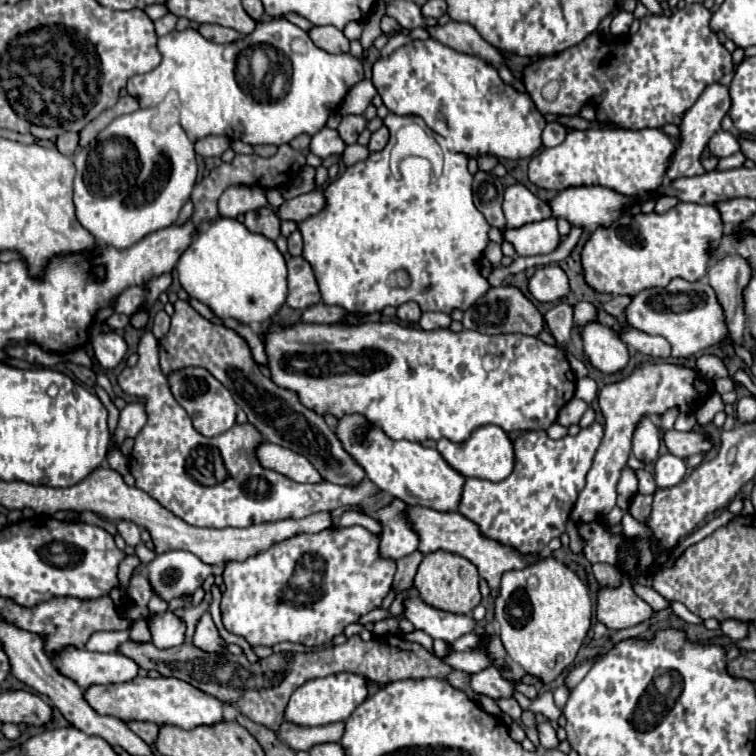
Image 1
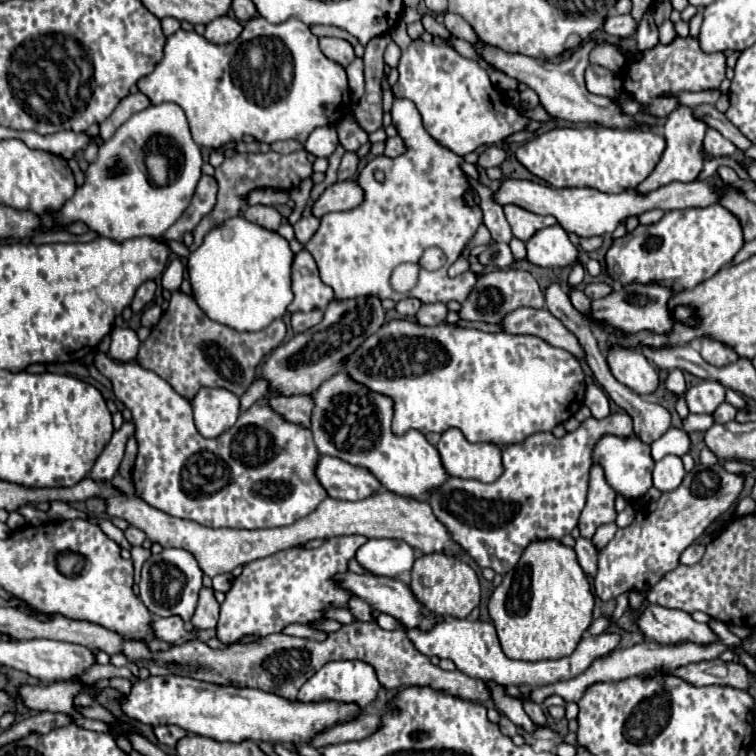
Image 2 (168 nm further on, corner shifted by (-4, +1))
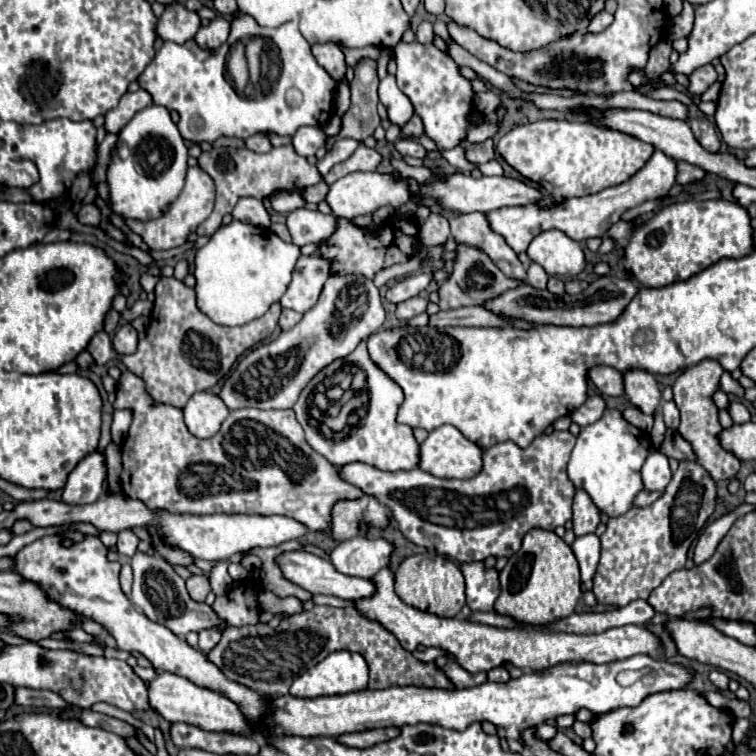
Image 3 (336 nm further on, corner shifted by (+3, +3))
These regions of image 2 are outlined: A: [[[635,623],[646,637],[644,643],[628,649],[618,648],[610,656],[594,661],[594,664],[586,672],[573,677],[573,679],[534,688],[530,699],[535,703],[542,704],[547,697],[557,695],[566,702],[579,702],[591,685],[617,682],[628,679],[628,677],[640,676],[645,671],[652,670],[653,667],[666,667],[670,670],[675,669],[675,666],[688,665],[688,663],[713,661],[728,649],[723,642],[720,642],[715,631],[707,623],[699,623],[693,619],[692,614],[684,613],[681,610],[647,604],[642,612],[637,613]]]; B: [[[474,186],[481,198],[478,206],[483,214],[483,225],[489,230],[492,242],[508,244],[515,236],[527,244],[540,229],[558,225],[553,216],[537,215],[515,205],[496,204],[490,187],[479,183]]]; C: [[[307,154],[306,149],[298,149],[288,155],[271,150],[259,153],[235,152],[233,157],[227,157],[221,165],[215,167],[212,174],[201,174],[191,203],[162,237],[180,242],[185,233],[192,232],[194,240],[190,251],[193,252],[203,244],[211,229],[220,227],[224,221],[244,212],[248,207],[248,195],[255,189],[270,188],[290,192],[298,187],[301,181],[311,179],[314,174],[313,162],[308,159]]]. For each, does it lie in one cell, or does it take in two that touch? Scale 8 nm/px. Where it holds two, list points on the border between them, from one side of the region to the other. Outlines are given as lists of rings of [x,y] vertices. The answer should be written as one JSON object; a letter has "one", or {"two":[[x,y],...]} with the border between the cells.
{"A":{"two":[[646,640],[653,640],[660,644],[710,644],[719,642]]},"B":{"two":[[503,206],[504,218],[514,235]]},"C":{"two":[[212,173],[217,183],[215,204],[191,231]]}}

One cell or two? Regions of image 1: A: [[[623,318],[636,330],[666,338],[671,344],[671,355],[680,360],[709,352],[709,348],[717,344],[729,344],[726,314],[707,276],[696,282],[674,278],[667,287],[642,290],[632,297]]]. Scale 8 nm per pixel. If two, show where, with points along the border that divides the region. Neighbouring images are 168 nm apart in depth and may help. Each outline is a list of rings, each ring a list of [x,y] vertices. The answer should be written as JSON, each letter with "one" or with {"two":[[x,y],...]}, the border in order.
{"A":"one"}

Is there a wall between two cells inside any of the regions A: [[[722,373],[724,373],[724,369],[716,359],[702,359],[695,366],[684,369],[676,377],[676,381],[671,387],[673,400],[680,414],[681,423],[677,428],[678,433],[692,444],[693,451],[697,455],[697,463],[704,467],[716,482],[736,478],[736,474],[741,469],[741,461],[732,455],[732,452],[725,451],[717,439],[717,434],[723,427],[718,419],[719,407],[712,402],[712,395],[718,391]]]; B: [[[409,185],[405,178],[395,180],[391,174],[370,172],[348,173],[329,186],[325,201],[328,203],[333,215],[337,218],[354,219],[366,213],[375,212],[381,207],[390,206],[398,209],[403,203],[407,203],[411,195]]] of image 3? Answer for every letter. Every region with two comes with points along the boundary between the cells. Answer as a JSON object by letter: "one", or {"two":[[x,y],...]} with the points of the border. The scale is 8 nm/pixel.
{"A":"one","B":"one"}

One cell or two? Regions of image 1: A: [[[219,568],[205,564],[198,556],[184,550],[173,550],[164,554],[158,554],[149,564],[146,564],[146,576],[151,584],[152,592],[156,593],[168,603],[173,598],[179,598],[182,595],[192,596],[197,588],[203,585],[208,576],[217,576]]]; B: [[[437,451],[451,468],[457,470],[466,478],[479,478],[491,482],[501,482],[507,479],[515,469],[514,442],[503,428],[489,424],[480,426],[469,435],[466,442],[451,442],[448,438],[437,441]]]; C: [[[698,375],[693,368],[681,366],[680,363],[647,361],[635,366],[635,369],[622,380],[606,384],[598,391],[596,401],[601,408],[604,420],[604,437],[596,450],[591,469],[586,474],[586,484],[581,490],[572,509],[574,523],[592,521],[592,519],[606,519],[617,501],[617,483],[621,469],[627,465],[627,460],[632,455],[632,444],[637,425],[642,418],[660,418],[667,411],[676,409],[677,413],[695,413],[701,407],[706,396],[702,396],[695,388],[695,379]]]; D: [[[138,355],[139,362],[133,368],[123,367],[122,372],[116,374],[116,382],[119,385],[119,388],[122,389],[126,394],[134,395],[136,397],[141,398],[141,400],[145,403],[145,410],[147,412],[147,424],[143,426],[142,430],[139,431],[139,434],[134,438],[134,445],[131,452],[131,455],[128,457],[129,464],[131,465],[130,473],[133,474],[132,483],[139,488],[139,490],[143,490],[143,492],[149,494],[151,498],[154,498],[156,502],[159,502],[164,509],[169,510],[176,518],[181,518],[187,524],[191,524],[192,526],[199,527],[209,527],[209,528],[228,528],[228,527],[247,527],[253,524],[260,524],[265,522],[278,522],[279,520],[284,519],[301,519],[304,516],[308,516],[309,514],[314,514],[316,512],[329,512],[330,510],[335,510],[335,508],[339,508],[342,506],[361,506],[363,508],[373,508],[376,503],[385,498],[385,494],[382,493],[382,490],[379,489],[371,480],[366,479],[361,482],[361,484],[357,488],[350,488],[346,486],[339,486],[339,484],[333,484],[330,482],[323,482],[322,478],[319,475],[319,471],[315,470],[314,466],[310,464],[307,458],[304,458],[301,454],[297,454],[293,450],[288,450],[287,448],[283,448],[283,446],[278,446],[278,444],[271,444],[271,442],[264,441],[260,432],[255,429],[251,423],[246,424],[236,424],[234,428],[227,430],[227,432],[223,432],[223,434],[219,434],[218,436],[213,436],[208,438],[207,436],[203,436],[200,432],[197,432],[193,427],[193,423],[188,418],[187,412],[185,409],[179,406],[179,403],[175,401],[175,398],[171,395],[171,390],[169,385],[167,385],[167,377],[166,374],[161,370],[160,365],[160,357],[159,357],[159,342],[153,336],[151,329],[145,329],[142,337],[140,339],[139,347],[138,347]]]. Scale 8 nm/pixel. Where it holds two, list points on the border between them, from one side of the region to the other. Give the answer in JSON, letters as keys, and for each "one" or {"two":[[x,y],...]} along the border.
{"A":"one","B":"one","C":"one","D":{"two":[[262,439],[254,450],[256,460],[261,465],[273,469],[294,481],[322,482]]}}

